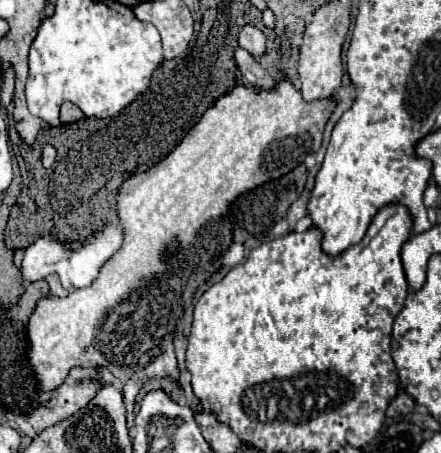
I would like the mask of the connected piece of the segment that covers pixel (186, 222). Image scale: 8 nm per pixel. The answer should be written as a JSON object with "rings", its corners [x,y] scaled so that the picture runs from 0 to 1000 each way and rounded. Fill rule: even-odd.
{"rings":[[[655,174],[628,179],[619,196],[542,183],[460,249],[447,276],[433,280],[424,302],[415,302],[415,311],[370,355],[351,360],[329,382],[311,382],[279,400],[265,422],[265,479],[283,523],[261,567],[238,576],[220,616],[202,634],[166,638],[152,656],[111,651],[88,660],[66,704],[66,770],[57,788],[84,837],[88,868],[125,863],[170,806],[234,810],[283,845],[279,881],[288,934],[297,943],[306,876],[324,845],[347,832],[383,832],[406,845],[406,819],[392,779],[397,713],[406,687],[415,687],[415,669],[429,664],[429,656],[438,656],[442,642],[501,594],[501,567],[524,541],[524,492],[510,488],[519,453],[546,426],[615,395],[633,395],[683,364],[701,338],[719,338],[737,272],[755,241],[755,219],[687,223],[683,201],[673,201]],[[392,523],[406,528],[406,554],[374,576],[370,558]]]}

